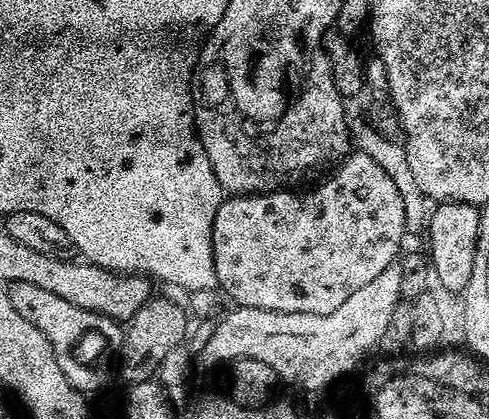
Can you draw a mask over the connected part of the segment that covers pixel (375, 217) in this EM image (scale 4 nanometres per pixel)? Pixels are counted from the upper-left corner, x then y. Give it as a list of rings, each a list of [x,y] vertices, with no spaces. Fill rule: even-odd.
[[[357,150],[353,151],[336,170],[337,172],[325,184],[318,185],[313,192],[277,190],[274,192],[258,192],[247,196],[229,195],[227,198],[221,199],[218,212],[214,214],[212,253],[214,254],[216,283],[221,289],[224,287],[224,292],[233,300],[231,302],[233,305],[241,308],[274,310],[275,312],[330,314],[330,310],[338,310],[338,306],[342,306],[342,302],[346,302],[346,298],[350,298],[350,294],[362,290],[362,286],[367,286],[374,278],[378,278],[378,274],[382,274],[382,270],[386,270],[386,266],[397,263],[402,252],[400,243],[406,236],[404,225],[406,213],[403,210],[402,195],[398,192],[398,187],[395,186],[393,179],[372,158]]]

